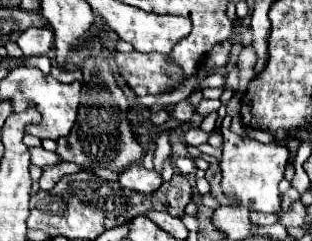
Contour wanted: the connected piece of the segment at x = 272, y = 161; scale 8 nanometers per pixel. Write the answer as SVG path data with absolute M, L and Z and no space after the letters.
M226 115L221 125L223 147L220 159L220 169L222 169L220 185L224 195L236 199L240 207L246 207L250 211L278 213L282 199L278 183L284 179L284 163L288 161L288 149L284 145L274 145L274 143L264 145L248 137L240 137L230 131L230 120L231 116Z

